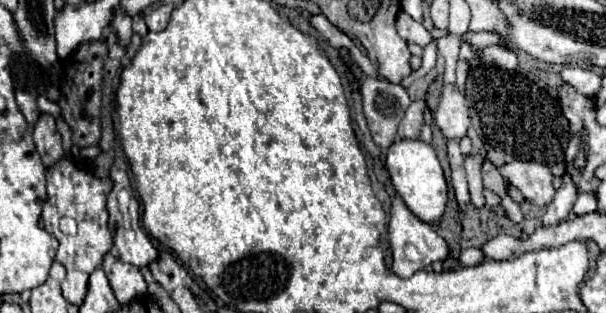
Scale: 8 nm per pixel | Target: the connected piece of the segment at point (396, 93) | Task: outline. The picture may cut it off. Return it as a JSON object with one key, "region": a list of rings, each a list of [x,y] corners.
{"region":[[[365,78],[361,84],[363,112],[375,144],[385,152],[397,134],[397,124],[405,114],[411,100],[402,85],[387,80]]]}

